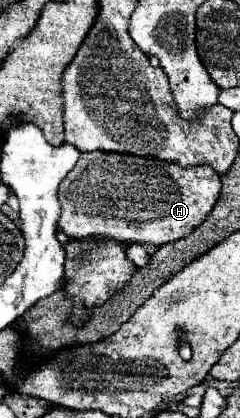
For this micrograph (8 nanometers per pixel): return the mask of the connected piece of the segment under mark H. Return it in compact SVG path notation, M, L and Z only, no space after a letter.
M92 151L82 153L80 161L60 183L60 203L62 215L58 229L68 237L108 237L118 243L142 243L142 245L164 245L176 241L176 237L188 235L198 227L204 217L214 207L220 195L220 175L210 165L196 165L192 169L182 169L166 161L156 161L154 157L138 157L126 153Z

